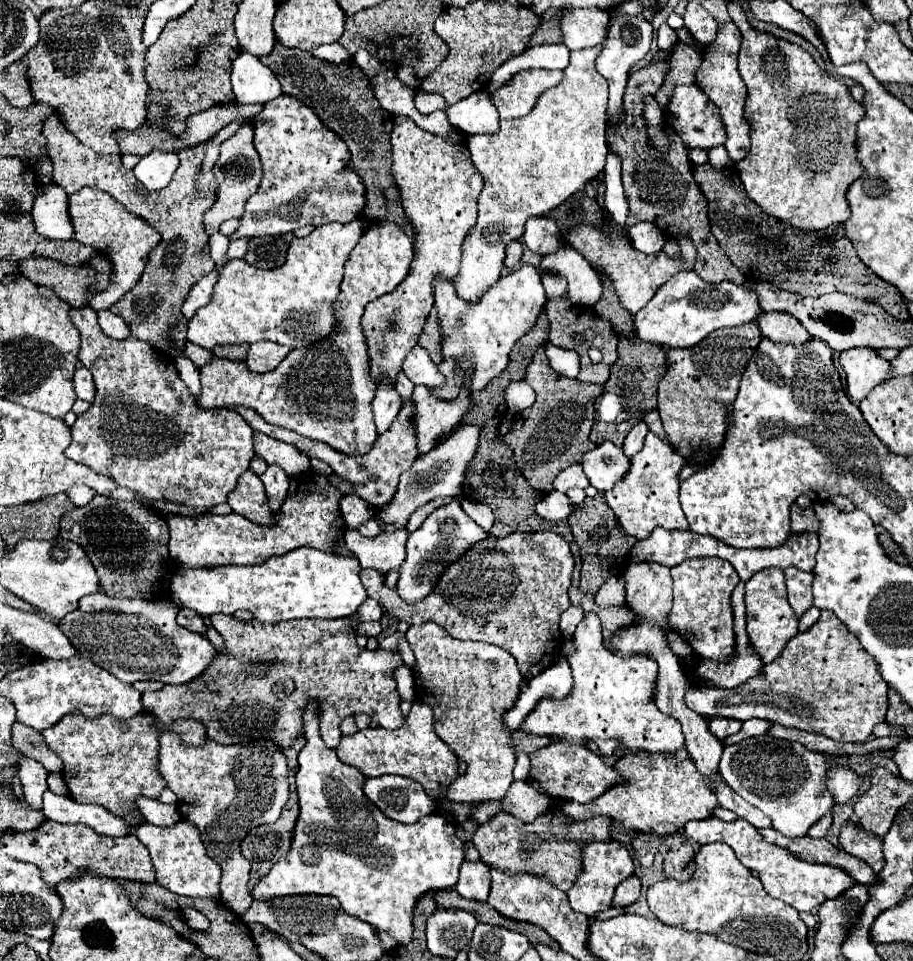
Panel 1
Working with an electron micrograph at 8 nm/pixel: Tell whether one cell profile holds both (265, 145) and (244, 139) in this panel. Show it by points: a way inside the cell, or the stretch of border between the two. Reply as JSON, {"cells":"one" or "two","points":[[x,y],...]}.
{"cells":"two","points":[[240,220],[245,211],[246,201],[258,190],[263,177],[263,165],[259,153],[254,147],[254,128],[250,122]]}

